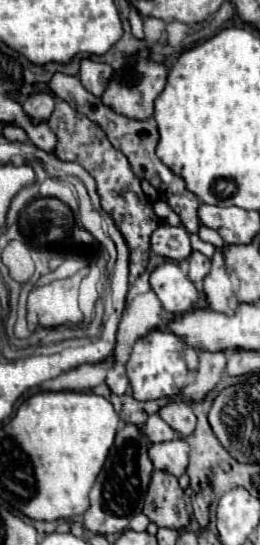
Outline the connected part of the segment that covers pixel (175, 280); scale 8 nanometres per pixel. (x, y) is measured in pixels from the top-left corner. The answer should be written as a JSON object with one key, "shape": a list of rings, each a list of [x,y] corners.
{"shape":[[[163,262],[151,272],[151,288],[161,300],[161,306],[171,314],[183,314],[197,300],[195,284],[183,276],[175,262]]]}

